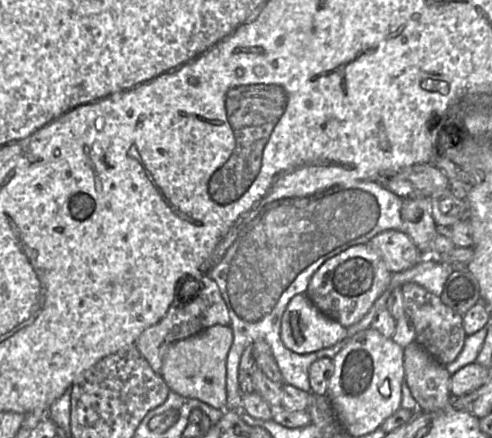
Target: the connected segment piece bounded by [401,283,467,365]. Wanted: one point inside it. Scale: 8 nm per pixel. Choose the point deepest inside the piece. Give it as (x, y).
(439, 329)

